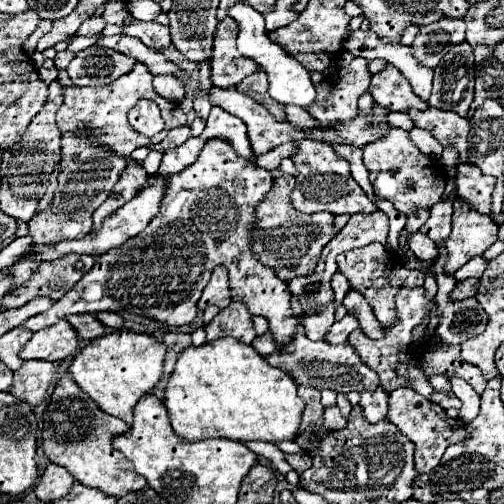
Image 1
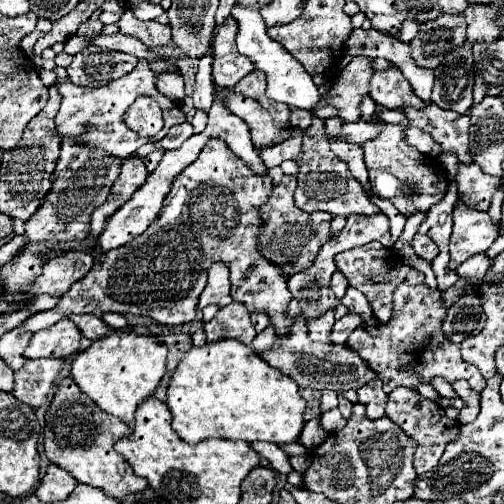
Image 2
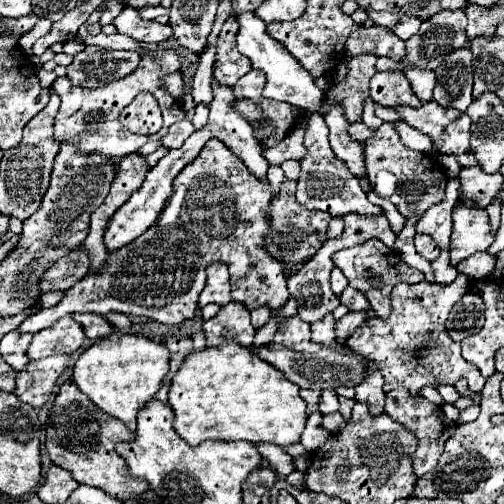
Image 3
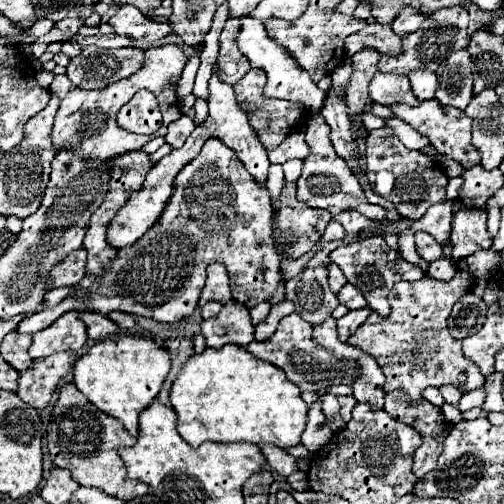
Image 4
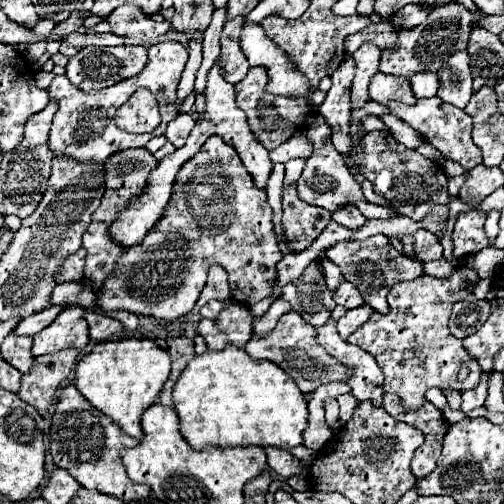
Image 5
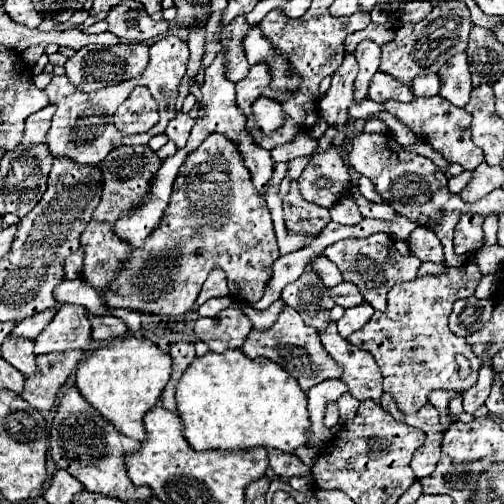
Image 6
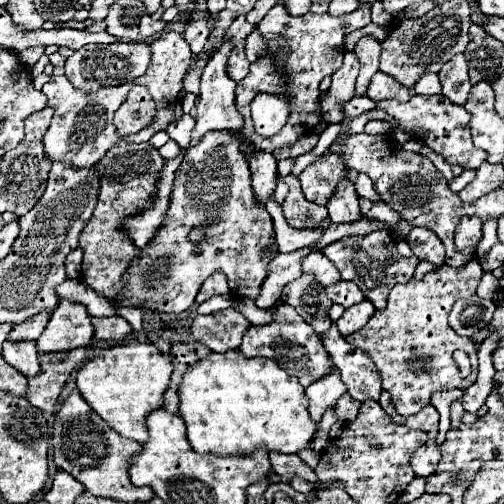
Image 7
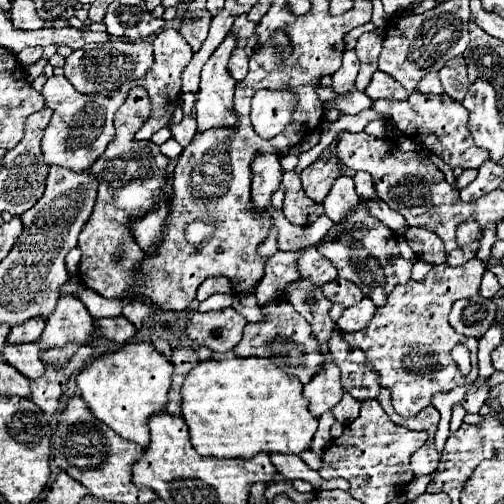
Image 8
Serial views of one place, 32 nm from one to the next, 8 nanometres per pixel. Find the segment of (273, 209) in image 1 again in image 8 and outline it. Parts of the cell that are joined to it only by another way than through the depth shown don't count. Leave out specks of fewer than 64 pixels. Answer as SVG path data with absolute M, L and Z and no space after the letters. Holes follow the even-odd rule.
M286 172L284 184L286 184L286 198L284 198L282 212L288 218L288 222L292 222L294 226L310 226L314 220L324 216L324 206L304 196L300 174Z

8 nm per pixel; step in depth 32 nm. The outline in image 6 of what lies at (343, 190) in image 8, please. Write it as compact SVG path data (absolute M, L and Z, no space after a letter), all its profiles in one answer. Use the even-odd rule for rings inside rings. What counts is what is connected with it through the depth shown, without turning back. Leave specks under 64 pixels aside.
M350 196L340 200L340 204L336 204L336 208L330 210L330 215L332 221L348 226L360 224L364 220L364 216L360 214L359 208L356 208L356 204Z

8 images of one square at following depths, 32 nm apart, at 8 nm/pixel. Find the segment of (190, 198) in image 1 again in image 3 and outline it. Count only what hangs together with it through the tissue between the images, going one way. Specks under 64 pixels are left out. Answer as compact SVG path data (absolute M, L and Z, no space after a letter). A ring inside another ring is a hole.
M216 138L208 140L200 156L174 178L172 194L160 212L160 220L134 242L112 250L104 268L88 272L84 280L76 282L64 294L60 304L30 314L20 324L20 332L40 332L74 312L122 312L146 316L162 324L180 324L194 318L198 296L206 284L206 268L212 262L228 264L232 298L236 302L246 304L248 310L266 306L272 314L278 314L290 300L290 292L282 264L272 260L262 246L264 232L268 230L266 208L270 198L268 180L252 176L224 142Z

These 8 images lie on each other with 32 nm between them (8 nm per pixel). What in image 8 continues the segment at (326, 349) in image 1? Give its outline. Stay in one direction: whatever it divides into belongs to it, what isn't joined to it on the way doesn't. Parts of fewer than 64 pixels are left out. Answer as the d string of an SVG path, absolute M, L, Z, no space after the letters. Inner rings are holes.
M282 298L264 306L262 312L266 314L266 320L258 322L258 324L246 324L244 338L234 348L234 352L238 356L246 356L246 358L248 356L270 358L278 368L296 376L302 384L308 384L312 380L312 376L316 376L316 372L320 372L320 368L324 364L324 356L318 348L320 346L318 340L312 334L312 326L294 310L294 306L290 302L286 302Z

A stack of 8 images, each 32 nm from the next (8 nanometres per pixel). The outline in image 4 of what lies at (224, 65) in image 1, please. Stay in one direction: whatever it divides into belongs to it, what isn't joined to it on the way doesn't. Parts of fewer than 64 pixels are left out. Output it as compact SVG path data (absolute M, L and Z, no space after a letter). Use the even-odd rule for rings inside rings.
M228 18L220 34L220 52L216 62L216 72L220 80L232 86L250 70L248 58L238 50L236 44L238 30L240 30L240 18Z

